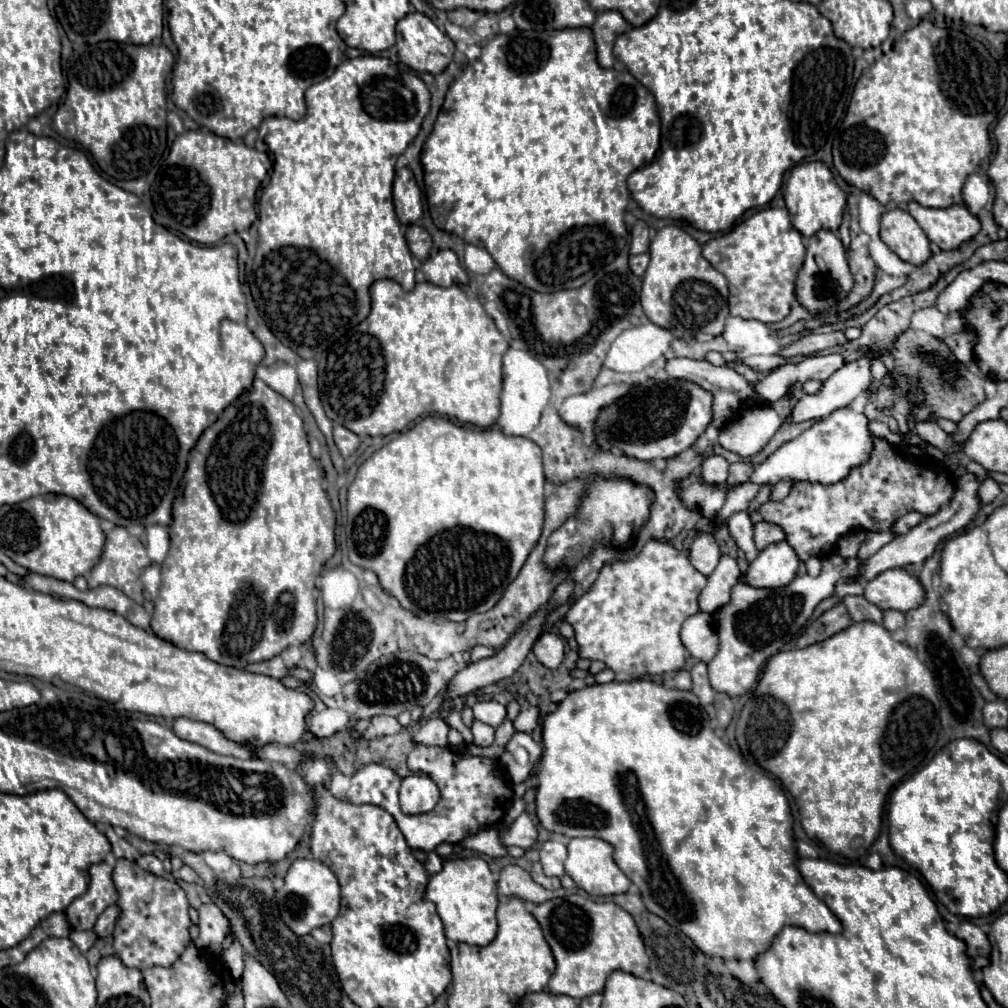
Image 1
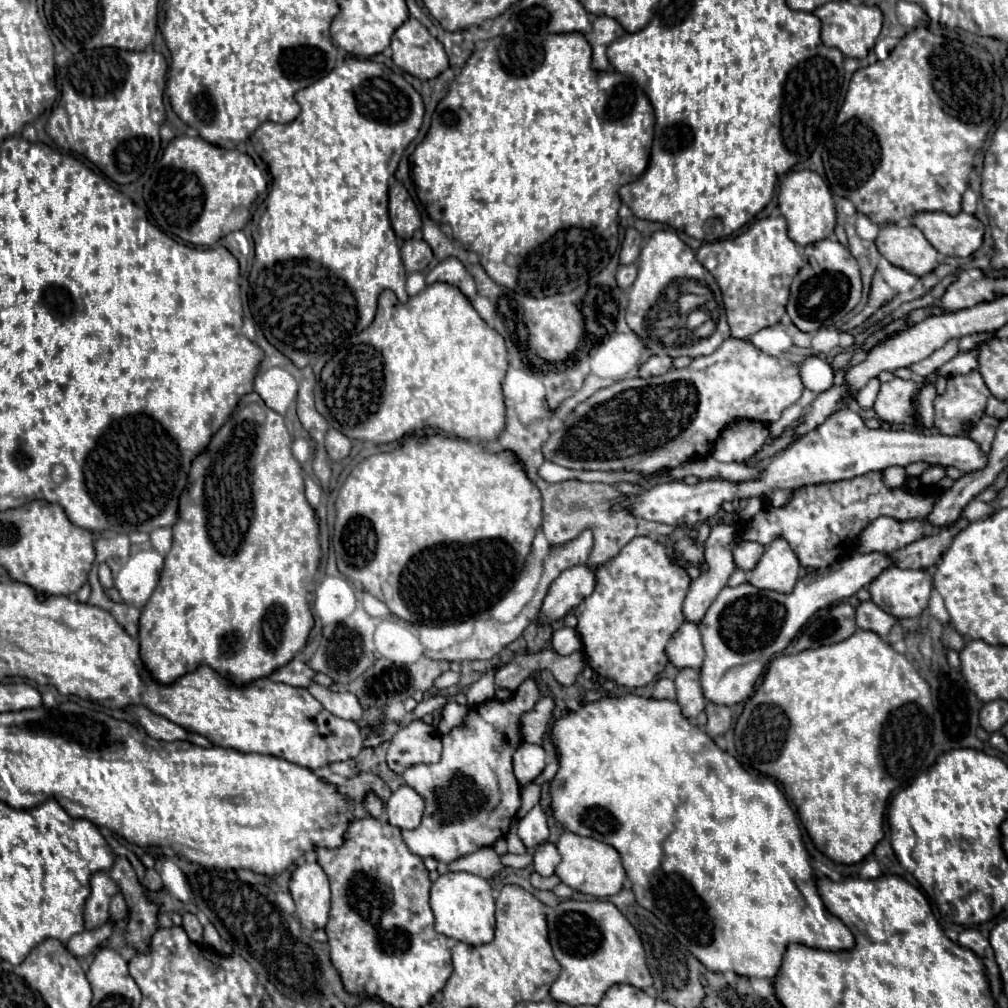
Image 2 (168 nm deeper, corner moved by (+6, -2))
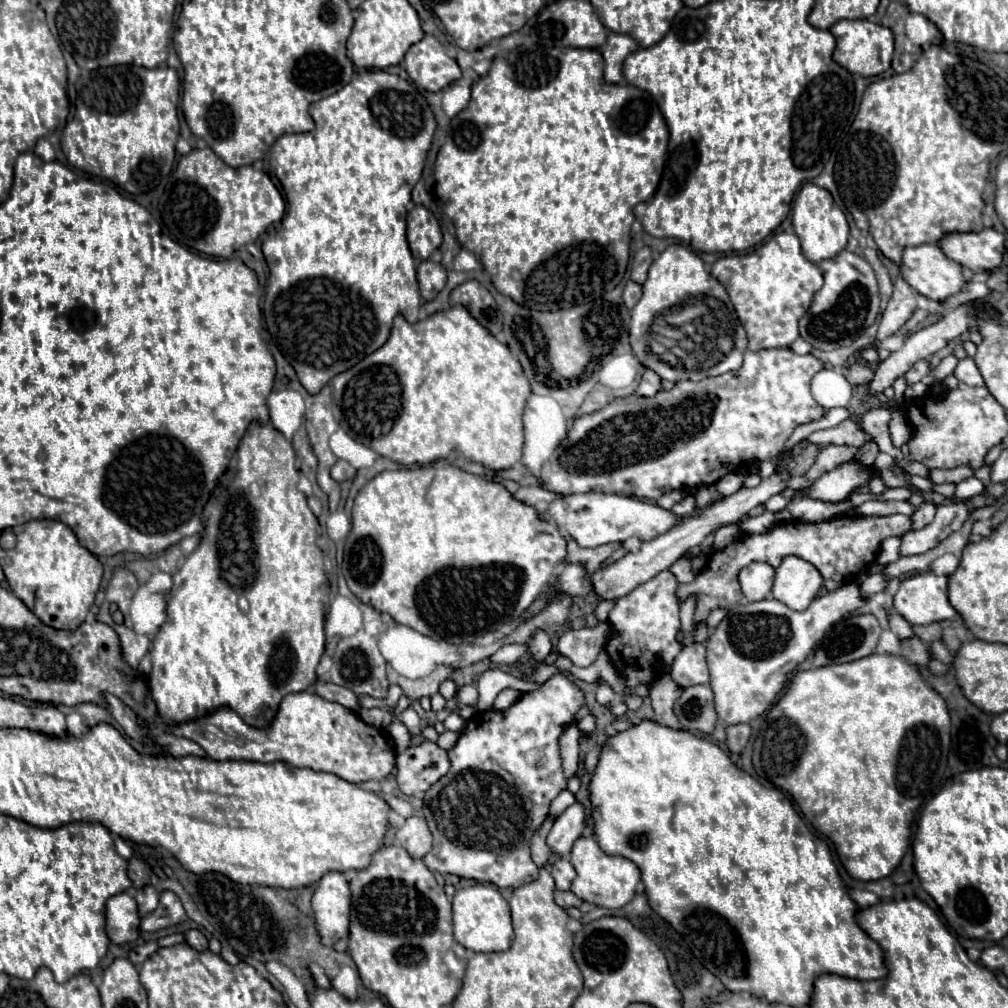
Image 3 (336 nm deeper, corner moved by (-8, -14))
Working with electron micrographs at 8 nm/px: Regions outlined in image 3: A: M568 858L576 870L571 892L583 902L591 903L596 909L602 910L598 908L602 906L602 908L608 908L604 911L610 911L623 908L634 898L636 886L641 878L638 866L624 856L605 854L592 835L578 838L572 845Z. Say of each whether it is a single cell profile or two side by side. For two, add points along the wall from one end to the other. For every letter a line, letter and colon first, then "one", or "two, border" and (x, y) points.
A: one

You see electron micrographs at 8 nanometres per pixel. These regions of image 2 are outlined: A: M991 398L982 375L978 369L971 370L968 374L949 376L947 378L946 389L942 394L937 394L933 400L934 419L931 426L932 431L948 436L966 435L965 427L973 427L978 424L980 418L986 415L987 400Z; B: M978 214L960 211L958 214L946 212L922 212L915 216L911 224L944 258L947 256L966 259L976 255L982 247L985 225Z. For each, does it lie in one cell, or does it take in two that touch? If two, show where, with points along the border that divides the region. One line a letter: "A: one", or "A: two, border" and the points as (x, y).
A: one
B: one

